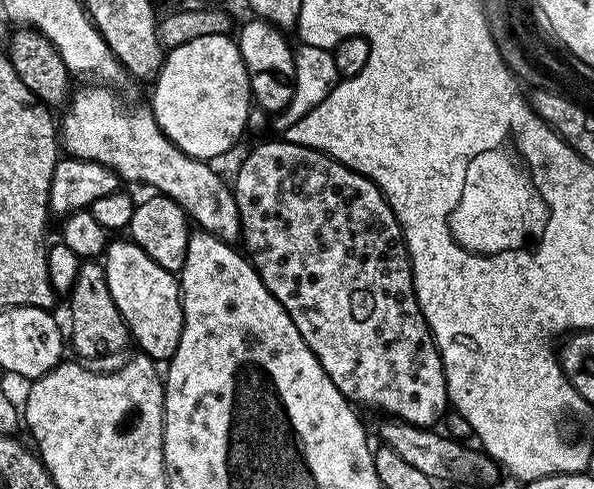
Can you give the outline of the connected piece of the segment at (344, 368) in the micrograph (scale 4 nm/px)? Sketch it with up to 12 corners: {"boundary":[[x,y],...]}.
{"boundary":[[307,146],[231,187],[263,286],[354,406],[450,407],[401,223]]}

